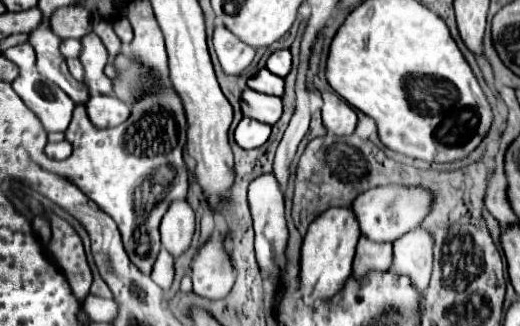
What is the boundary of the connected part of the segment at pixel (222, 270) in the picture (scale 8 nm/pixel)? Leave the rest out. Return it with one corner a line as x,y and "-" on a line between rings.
220,236
210,238
196,254
192,262
192,282
194,292
208,300
220,300
232,290
234,268

